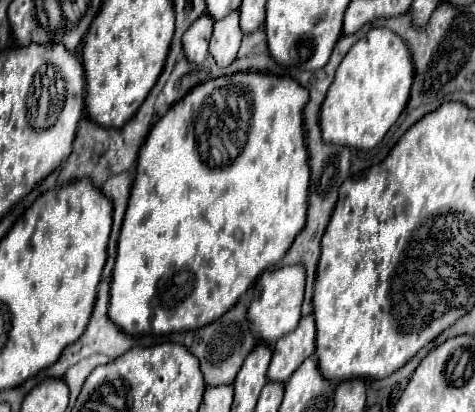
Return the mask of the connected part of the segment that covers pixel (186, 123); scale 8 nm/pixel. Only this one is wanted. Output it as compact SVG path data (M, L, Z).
M240 72L234 76L214 78L210 82L192 88L154 124L144 146L140 148L138 170L118 238L118 256L110 284L108 312L114 324L122 328L122 332L130 336L140 336L140 334L168 334L168 332L202 328L218 320L222 312L228 312L254 284L254 280L268 266L276 264L286 254L286 250L290 248L290 244L294 242L294 238L298 236L298 232L304 228L306 222L306 202L308 202L308 184L310 184L310 166L308 166L308 152L306 152L304 124L302 124L302 108L306 106L306 100L308 100L308 90L288 76Z

